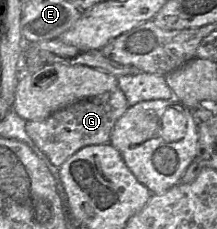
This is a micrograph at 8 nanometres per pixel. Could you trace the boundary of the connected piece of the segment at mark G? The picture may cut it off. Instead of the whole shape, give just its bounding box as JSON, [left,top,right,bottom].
[25,87,128,167]

